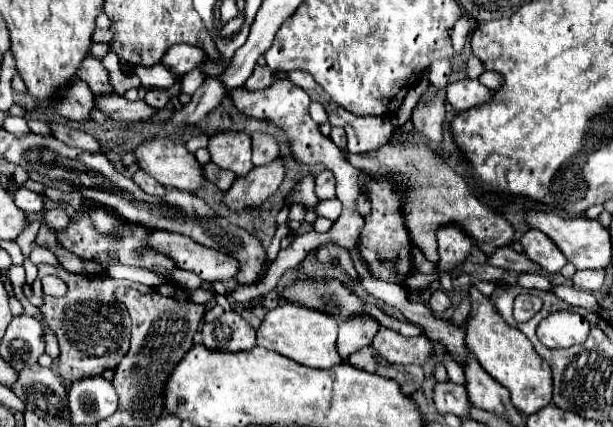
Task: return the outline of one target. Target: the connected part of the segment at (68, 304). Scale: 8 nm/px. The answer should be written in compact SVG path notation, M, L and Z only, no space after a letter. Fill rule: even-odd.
M39 264L39 276L33 282L33 294L43 298L43 306L39 308L45 324L55 332L61 348L59 356L59 376L65 382L81 380L85 376L101 376L105 370L117 368L121 358L129 350L129 332L131 332L131 318L127 308L117 302L115 298L115 288L117 280L113 278L89 278L85 274L73 274L63 268ZM53 274L61 278L67 286L69 292L63 298L53 298L45 296L41 290L41 278Z

